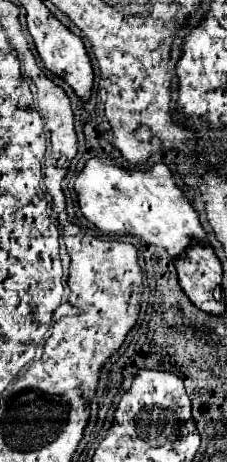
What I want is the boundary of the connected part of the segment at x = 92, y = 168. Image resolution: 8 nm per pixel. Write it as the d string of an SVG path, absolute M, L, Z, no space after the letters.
M90 158L76 178L74 188L78 192L80 210L88 222L110 236L140 236L142 240L164 248L172 260L180 258L192 242L208 244L198 212L176 186L168 166L156 164L144 172L112 164L116 164L112 158Z

